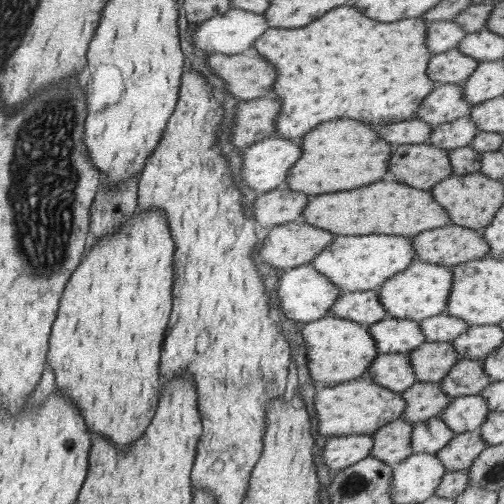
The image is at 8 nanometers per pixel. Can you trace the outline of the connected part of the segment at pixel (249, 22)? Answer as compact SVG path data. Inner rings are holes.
M232 7L214 18L199 22L193 28L193 46L208 55L242 54L252 51L254 41L270 27L262 13Z

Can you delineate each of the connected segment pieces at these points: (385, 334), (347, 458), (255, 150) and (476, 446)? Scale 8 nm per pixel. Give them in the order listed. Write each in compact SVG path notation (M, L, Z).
M389 316L368 327L378 352L382 354L409 353L425 342L419 322L414 320Z
M343 435L328 440L320 454L322 464L337 471L370 456L374 441L372 435Z
M266 137L242 150L240 176L258 194L284 186L286 173L302 155L300 140Z
M477 430L454 436L436 455L446 471L468 470L474 459L486 448Z

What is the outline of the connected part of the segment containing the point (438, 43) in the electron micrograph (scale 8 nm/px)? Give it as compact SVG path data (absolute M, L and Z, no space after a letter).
M454 20L432 21L426 28L425 45L433 55L440 54L456 48L467 34Z

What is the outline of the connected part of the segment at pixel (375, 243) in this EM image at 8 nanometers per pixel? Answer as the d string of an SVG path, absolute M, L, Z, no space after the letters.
M394 235L340 236L320 251L310 264L328 277L342 292L362 292L379 288L391 276L416 260L411 237Z

